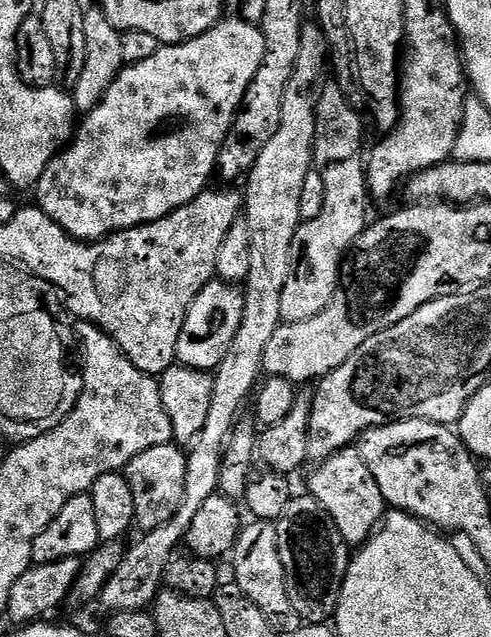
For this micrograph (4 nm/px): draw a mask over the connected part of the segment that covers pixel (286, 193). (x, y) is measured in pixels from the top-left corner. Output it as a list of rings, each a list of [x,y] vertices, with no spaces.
[[[305,24],[298,63],[294,67],[294,75],[290,75],[290,83],[282,99],[282,123],[278,123],[274,139],[270,139],[270,143],[262,147],[258,163],[254,163],[247,175],[248,186],[242,189],[242,209],[250,227],[250,275],[243,290],[244,314],[230,351],[226,351],[222,363],[214,371],[214,399],[210,403],[210,415],[206,415],[206,427],[196,437],[188,453],[186,495],[182,499],[182,507],[178,507],[170,523],[144,533],[137,545],[127,546],[118,571],[106,583],[98,598],[98,605],[105,609],[105,614],[148,609],[155,602],[162,592],[164,572],[166,563],[170,563],[170,555],[181,548],[190,522],[202,503],[220,488],[224,451],[241,420],[240,412],[243,411],[248,396],[250,401],[261,384],[266,343],[270,343],[274,331],[278,331],[282,324],[282,289],[286,287],[286,279],[290,275],[292,244],[301,222],[302,186],[306,184],[306,175],[314,169],[316,98],[318,87],[323,86],[326,81],[324,65],[326,69],[327,53],[328,43],[319,24]]]

